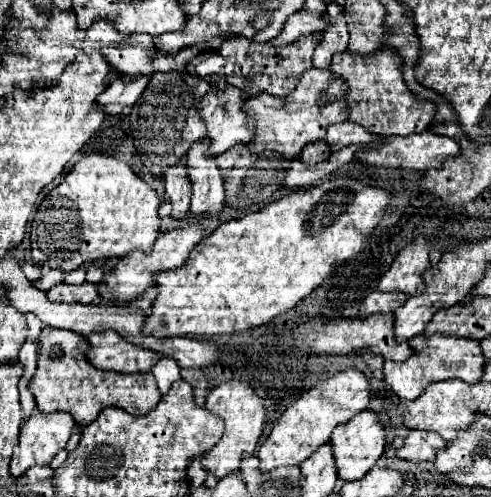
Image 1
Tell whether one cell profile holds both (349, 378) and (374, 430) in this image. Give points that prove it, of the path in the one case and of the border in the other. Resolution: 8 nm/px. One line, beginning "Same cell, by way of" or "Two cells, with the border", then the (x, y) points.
Two cells, with the border (329, 442), (334, 429), (340, 423), (347, 423), (356, 413), (360, 413), (360, 411), (368, 408)

